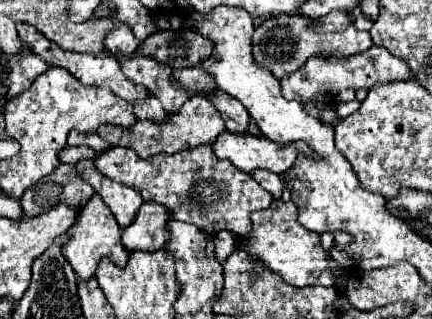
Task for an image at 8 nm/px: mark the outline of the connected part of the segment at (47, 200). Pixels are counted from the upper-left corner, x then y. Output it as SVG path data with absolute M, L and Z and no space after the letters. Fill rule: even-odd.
M60 163L50 175L28 187L20 197L20 205L26 217L40 215L58 203L72 203L74 209L84 209L94 195L90 183L84 183L76 173L76 165Z

